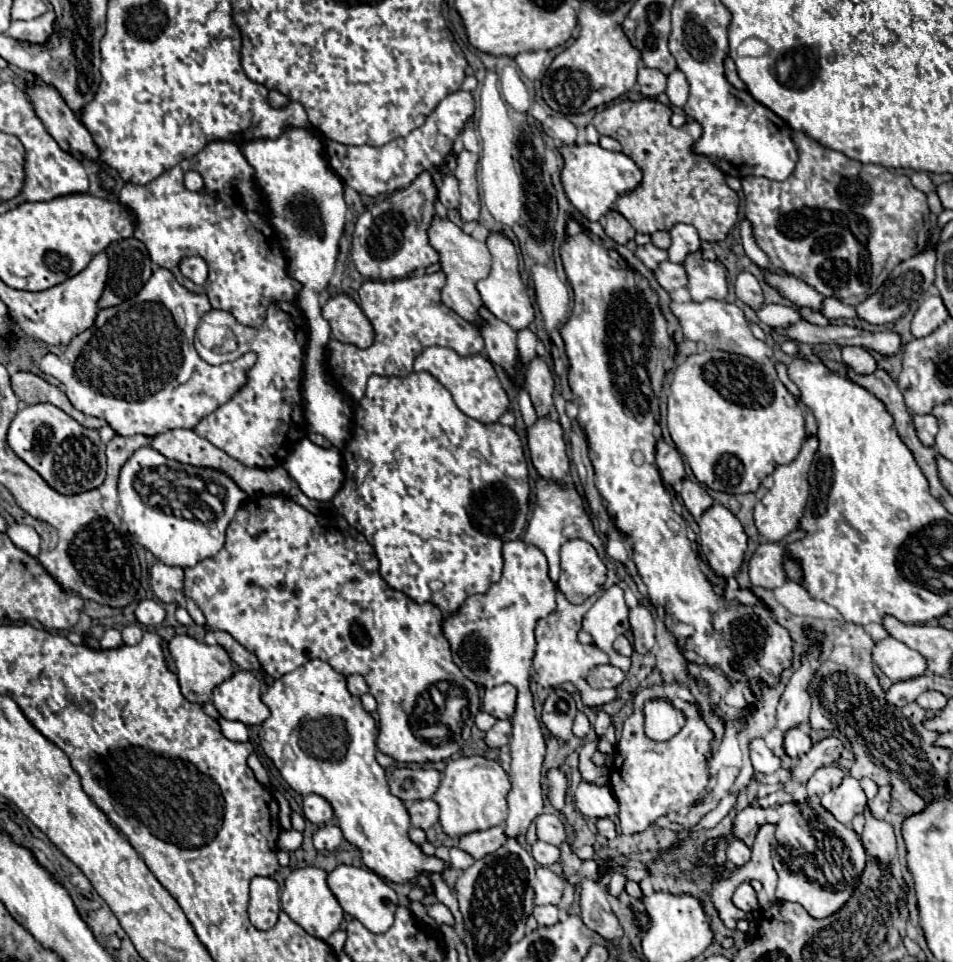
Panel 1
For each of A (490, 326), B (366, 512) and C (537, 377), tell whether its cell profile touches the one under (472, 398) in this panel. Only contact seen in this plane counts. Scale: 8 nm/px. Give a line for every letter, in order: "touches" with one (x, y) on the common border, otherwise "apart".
A: touches (488, 358)
B: touches (453, 400)
C: apart

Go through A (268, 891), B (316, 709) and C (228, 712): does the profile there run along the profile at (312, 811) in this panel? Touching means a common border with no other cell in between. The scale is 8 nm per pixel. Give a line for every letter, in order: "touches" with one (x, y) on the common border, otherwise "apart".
A: apart
B: touches (326, 800)
C: apart

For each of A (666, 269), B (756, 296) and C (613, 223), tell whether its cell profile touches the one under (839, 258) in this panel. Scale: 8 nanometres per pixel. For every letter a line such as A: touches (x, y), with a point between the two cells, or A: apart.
A: apart
B: apart
C: apart

